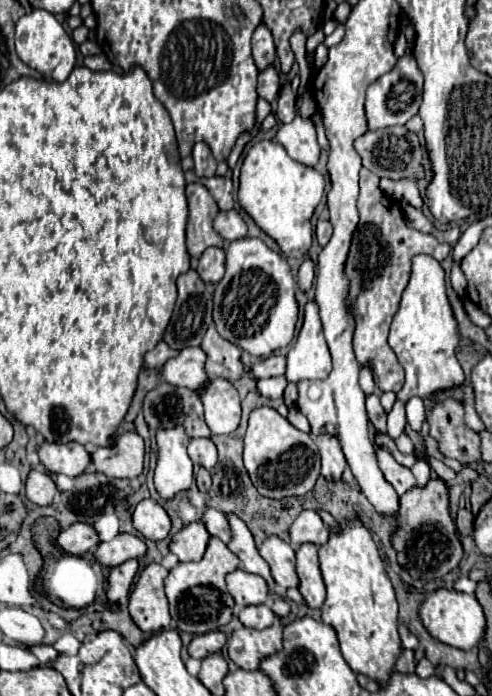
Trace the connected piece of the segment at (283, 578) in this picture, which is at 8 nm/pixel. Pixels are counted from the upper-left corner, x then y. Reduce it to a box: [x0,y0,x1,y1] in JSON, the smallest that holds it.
[258,536,298,588]

